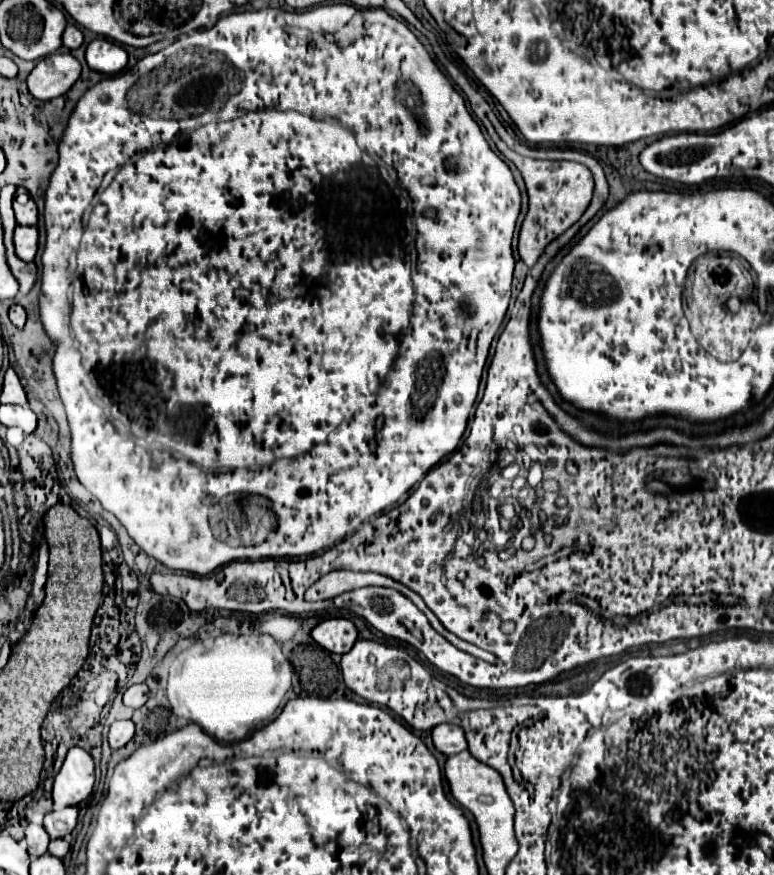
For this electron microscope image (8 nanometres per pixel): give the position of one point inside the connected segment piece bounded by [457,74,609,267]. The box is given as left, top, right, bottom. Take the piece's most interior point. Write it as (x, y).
(559, 191)

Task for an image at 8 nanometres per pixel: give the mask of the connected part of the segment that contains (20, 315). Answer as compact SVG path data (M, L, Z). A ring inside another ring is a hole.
M11 305L11 307L9 307L9 319L11 319L11 323L13 323L15 327L21 329L21 327L25 325L25 317L27 317L27 315L25 315L25 309L23 309L21 305Z

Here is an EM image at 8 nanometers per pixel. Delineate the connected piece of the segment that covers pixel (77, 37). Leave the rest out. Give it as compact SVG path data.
M67 25L63 33L63 45L69 49L77 49L83 43L83 33L75 25Z

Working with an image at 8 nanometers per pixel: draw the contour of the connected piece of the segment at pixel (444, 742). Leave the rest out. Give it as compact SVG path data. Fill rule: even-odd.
M441 723L431 733L435 749L445 755L455 755L467 749L467 739L461 725L455 723Z

